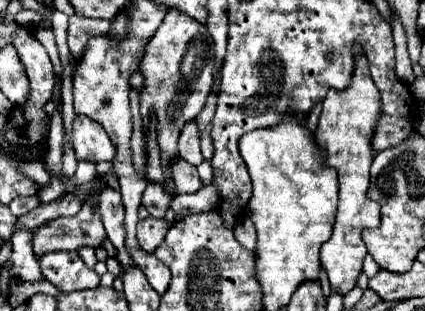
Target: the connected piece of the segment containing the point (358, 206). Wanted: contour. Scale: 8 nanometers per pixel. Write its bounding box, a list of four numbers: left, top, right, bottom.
[316,43,382,295]

